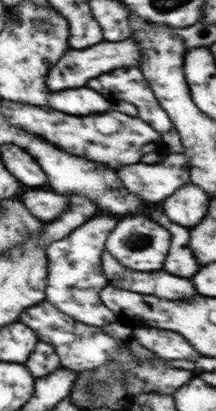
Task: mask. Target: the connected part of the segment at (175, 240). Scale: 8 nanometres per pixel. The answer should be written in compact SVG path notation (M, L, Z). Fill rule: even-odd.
M152 212L152 220L172 232L172 246L170 246L170 254L168 254L168 258L164 262L164 270L174 274L174 276L192 278L194 272L198 272L200 266L194 260L192 250L188 248L188 242L190 242L188 228L182 228L180 224L170 222L170 218L166 214L162 214L162 212Z

